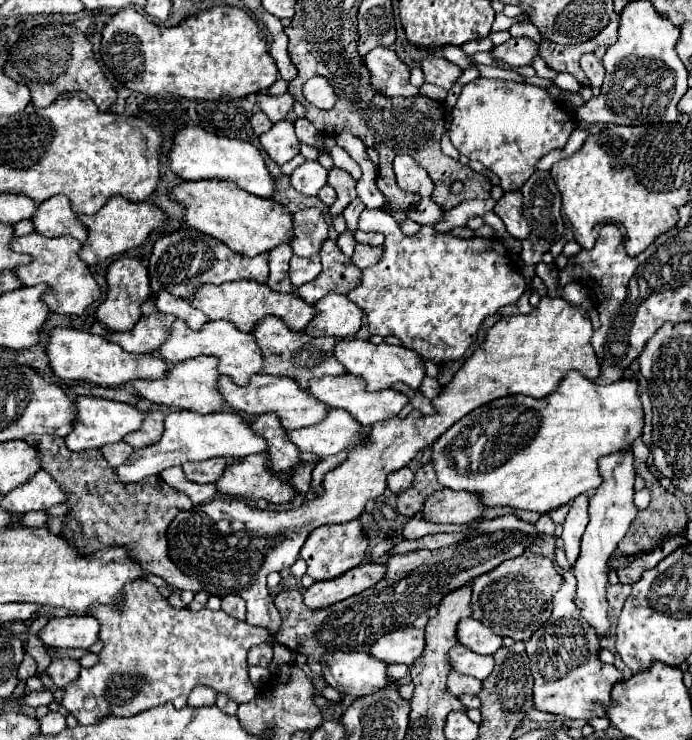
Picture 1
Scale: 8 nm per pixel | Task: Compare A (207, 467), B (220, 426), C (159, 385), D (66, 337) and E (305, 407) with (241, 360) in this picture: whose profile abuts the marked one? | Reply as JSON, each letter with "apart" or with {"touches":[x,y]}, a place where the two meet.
{"A":"apart","B":"apart","C":{"touches":[198,356]},"D":{"touches":[162,359]},"E":{"touches":[236,382]}}

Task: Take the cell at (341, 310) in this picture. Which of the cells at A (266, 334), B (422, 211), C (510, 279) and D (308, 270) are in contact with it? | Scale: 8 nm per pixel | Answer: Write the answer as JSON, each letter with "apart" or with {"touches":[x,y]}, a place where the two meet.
{"A":{"touches":[319,336]},"B":"apart","C":{"touches":[355,304]},"D":"apart"}

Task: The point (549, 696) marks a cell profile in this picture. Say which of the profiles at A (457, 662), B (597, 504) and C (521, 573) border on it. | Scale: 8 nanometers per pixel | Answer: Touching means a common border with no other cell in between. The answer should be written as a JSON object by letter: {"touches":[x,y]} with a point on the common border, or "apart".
{"A":"apart","B":{"touches":[580,606]},"C":{"touches":[552,608]}}

